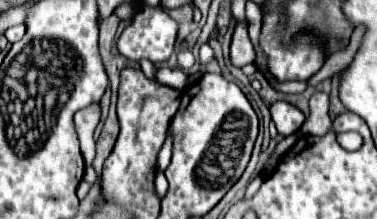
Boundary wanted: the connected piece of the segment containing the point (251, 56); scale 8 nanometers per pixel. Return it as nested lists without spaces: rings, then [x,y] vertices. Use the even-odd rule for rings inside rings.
[[[237,25],[235,33],[233,33],[233,43],[231,43],[231,63],[235,67],[245,67],[249,63],[255,61],[255,49],[249,41],[247,35],[247,27],[245,25]]]

